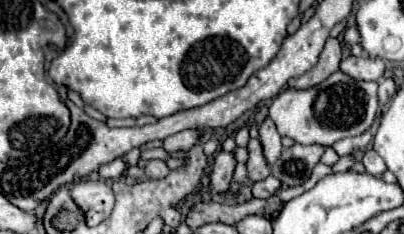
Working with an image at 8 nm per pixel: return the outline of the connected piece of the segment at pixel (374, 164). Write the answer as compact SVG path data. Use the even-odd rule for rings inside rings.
M367 150L361 162L363 162L363 166L365 166L365 172L371 174L371 176L381 176L381 174L387 170L383 158L381 158L375 150Z

